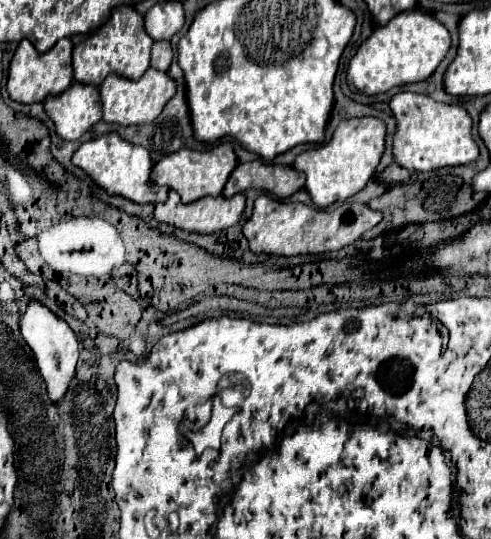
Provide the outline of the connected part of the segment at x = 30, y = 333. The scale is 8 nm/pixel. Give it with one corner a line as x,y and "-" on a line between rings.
26,299
24,303
24,311
20,311
18,315
18,327
20,327
20,335
22,339
28,343
28,347
32,349
38,369
48,385
48,393
52,401
58,401
64,397
70,379
74,377
74,367
78,361
78,341
74,331
68,327
68,323
64,319
60,319
56,313
52,313
46,305
42,305
36,299

